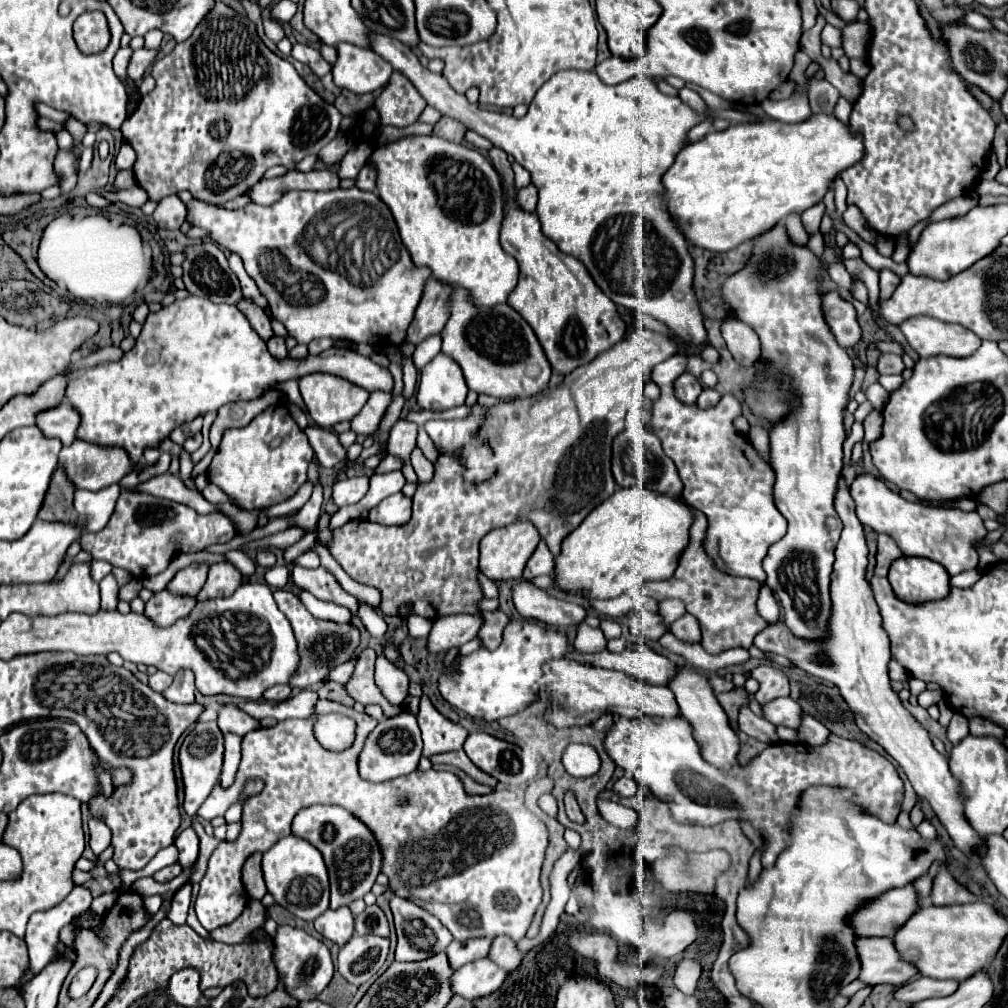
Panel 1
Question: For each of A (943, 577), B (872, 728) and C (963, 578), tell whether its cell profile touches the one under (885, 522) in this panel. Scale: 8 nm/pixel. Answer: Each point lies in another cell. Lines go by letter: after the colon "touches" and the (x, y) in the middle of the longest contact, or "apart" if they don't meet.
A: touches (930, 559)
B: touches (854, 507)
C: touches (963, 571)

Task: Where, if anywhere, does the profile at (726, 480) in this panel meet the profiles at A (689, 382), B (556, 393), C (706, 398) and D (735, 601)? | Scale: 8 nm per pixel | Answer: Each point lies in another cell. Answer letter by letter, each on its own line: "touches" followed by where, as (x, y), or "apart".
A: touches (675, 396)
B: touches (658, 363)
C: touches (710, 407)
D: touches (712, 557)

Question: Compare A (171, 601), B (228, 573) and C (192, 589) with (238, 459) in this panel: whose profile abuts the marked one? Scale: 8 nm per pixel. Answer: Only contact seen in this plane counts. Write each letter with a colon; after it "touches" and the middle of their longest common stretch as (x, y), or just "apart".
A: apart
B: apart
C: apart

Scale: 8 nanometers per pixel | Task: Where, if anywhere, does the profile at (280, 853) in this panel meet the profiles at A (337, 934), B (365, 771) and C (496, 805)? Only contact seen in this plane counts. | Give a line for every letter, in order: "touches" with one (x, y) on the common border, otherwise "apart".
A: touches (319, 914)
B: apart
C: touches (275, 842)

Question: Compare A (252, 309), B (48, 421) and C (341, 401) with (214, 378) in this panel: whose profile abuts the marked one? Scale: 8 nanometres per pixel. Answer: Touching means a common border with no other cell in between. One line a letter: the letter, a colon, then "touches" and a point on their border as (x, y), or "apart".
A: touches (250, 323)
B: touches (77, 413)
C: touches (339, 377)

